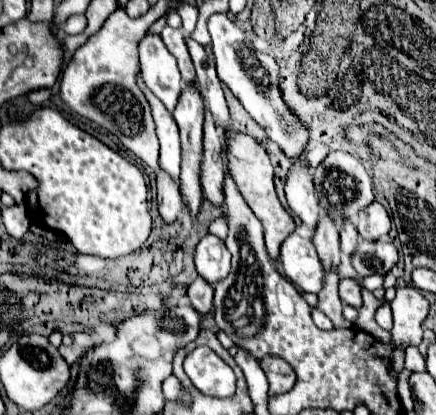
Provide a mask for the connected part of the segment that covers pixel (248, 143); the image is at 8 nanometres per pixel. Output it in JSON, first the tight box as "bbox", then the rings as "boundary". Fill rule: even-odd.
{"bbox":[228,130,296,262],"boundary":[[[230,130],[228,134],[228,166],[230,166],[230,174],[234,176],[234,182],[238,186],[238,190],[242,192],[242,196],[246,198],[250,210],[254,212],[254,216],[262,222],[264,226],[264,238],[266,238],[266,250],[268,256],[278,262],[278,252],[282,246],[282,240],[286,240],[286,236],[290,236],[290,232],[294,232],[296,222],[294,218],[282,208],[276,192],[274,192],[274,170],[272,164],[268,160],[268,154],[264,152],[264,148],[250,136],[246,134],[234,134]],[[288,218],[290,218],[290,232],[288,232]]]}

